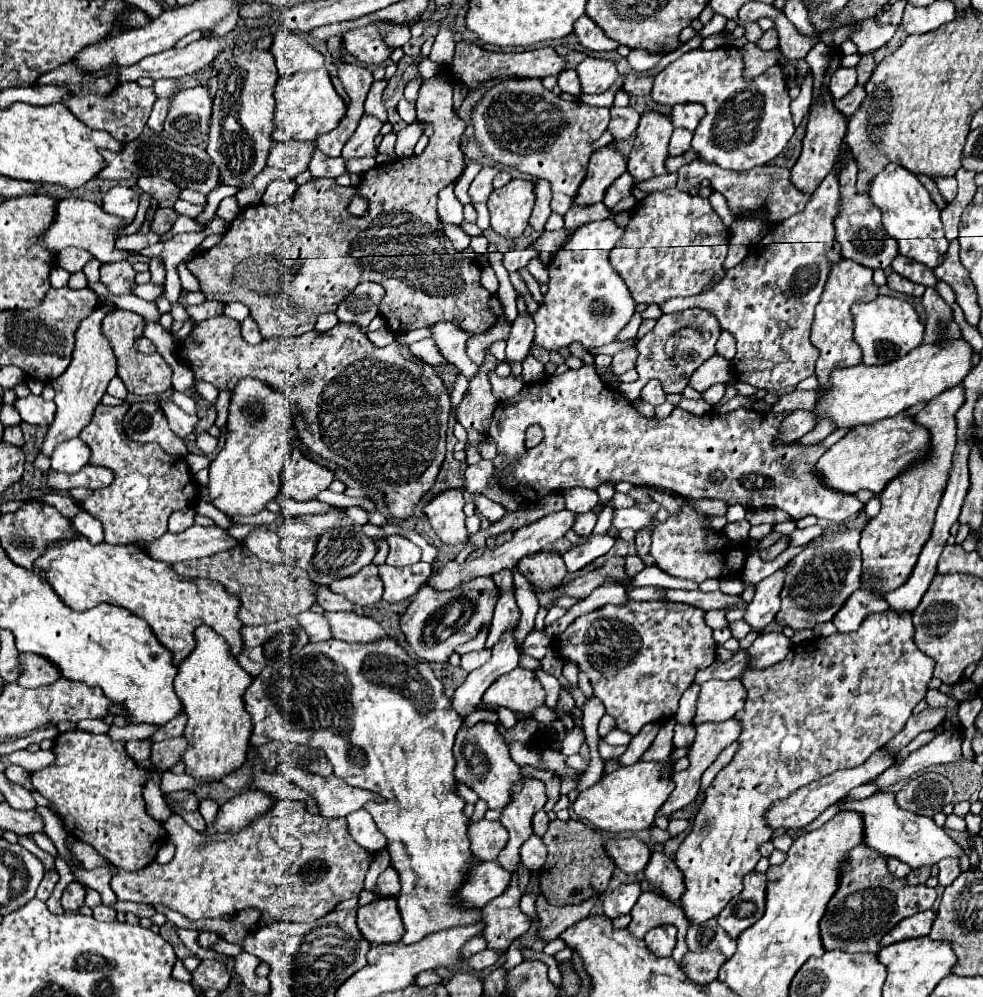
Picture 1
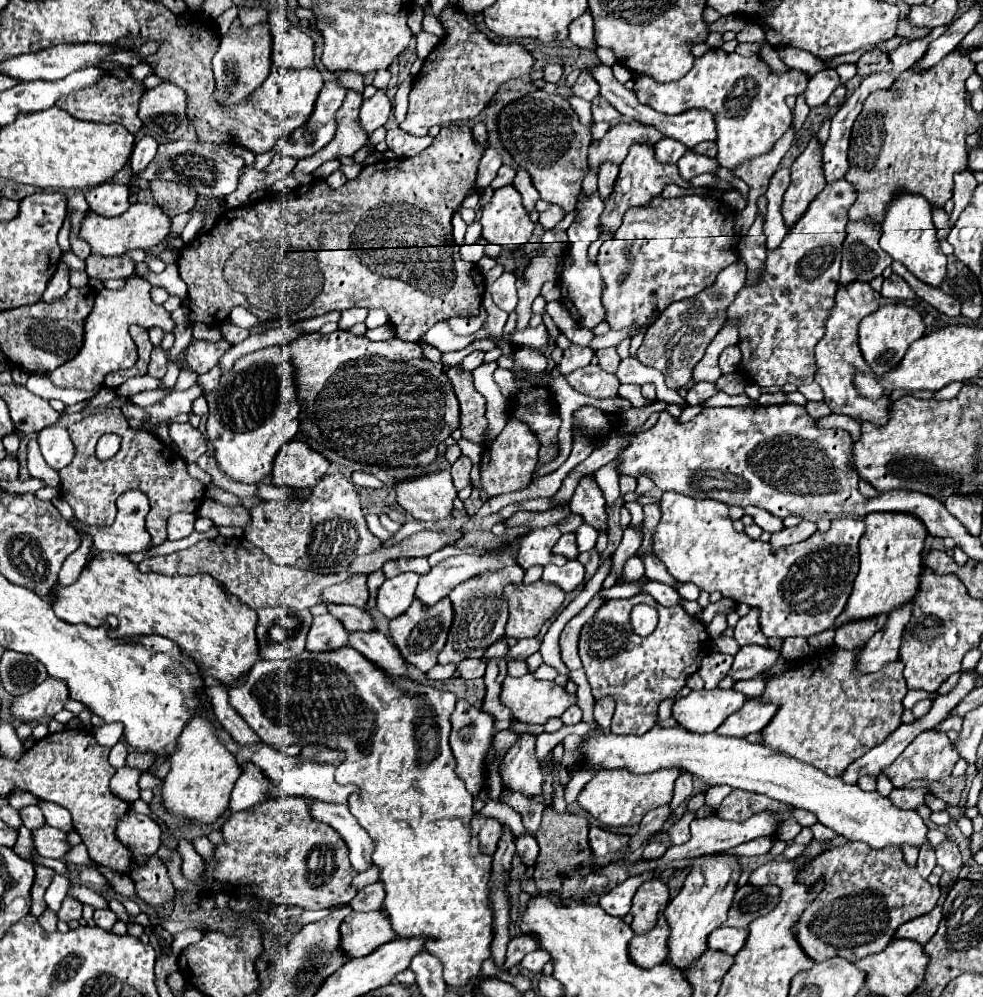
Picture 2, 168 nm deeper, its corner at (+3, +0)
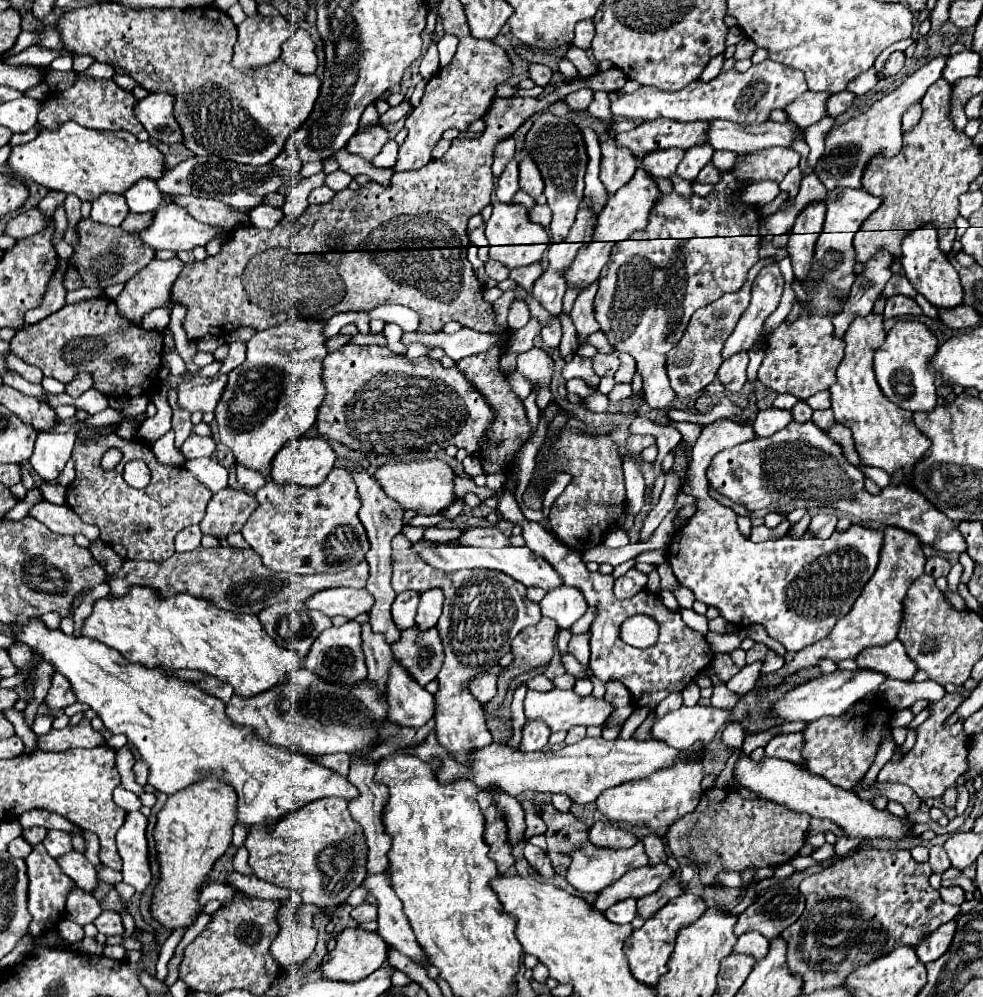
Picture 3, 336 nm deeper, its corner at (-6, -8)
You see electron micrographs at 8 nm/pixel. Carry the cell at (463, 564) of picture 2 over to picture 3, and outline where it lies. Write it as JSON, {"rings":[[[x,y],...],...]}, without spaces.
{"rings":[[[428,589],[428,591],[424,591],[420,595],[416,625],[420,629],[434,627],[438,623],[438,617],[442,615],[442,605],[444,605],[444,593],[442,593],[442,589]]]}

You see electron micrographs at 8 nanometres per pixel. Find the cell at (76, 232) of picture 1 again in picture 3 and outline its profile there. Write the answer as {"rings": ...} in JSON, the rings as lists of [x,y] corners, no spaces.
{"rings":[[[170,203],[154,211],[152,225],[132,233],[150,245],[154,251],[192,251],[196,245],[206,245],[214,237],[214,229],[196,221],[186,209]]]}

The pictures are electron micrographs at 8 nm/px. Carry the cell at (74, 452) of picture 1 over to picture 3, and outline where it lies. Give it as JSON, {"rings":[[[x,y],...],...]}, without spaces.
{"rings":[[[38,433],[34,455],[30,457],[30,465],[44,481],[54,481],[66,467],[72,455],[76,435],[68,433]]]}

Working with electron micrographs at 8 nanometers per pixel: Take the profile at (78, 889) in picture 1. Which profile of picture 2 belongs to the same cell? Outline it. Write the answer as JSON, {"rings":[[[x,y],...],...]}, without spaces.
{"rings":[[[65,897],[65,901],[63,901],[63,905],[61,905],[61,909],[59,909],[59,919],[61,921],[65,921],[65,923],[69,923],[69,921],[79,921],[81,919],[81,903],[79,901],[75,901],[75,899],[71,899],[71,897]]]}

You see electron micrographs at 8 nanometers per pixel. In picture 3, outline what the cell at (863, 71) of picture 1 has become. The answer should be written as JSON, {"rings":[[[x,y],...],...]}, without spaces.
{"rings":[[[894,51],[894,53],[888,57],[888,61],[884,63],[882,73],[884,73],[884,75],[896,75],[896,73],[902,69],[902,65],[904,65],[904,53],[902,53],[902,51]]]}

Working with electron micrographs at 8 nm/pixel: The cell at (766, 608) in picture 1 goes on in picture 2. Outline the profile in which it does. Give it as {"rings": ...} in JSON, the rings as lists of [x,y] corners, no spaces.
{"rings":[[[751,609],[749,615],[741,617],[741,621],[739,621],[737,627],[735,627],[733,639],[739,643],[739,647],[751,645],[751,643],[769,647],[767,637],[761,633],[761,627],[759,627],[759,613],[757,613],[757,609]]]}

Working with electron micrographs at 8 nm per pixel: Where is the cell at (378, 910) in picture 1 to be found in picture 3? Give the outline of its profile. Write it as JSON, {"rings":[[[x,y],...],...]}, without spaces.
{"rings":[[[360,927],[336,935],[336,947],[322,959],[326,979],[360,981],[382,967],[388,959],[388,943],[374,931]]]}

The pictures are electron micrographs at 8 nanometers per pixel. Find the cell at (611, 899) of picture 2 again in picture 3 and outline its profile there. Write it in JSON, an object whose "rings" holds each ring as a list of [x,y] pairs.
{"rings":[[[624,899],[616,905],[612,905],[610,909],[606,909],[606,919],[612,923],[630,923],[638,913],[636,913],[636,901],[634,899]]]}

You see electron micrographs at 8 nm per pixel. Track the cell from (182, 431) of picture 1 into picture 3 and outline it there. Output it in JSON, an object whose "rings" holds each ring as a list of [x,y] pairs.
{"rings":[[[190,435],[184,445],[182,453],[186,459],[198,459],[198,457],[208,457],[214,453],[214,439],[212,437],[200,437],[200,435]]]}

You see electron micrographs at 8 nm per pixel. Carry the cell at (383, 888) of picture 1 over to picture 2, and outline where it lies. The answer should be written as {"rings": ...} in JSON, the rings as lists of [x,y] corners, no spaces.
{"rings":[[[377,881],[373,885],[359,889],[349,905],[353,911],[379,911],[383,907],[383,899],[385,899],[385,889],[383,883]]]}

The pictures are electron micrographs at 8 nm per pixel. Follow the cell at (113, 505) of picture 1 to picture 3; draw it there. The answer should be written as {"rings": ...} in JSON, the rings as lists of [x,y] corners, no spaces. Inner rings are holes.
{"rings":[[[116,433],[94,435],[90,439],[78,437],[72,459],[76,467],[76,479],[66,489],[66,503],[82,521],[100,527],[100,539],[104,543],[124,545],[128,549],[128,559],[166,561],[172,557],[176,553],[176,533],[188,525],[200,523],[212,497],[210,489],[198,483],[186,467],[162,465],[156,459],[152,447],[142,439],[122,439]],[[110,447],[118,447],[124,457],[114,471],[102,471],[100,459]],[[134,459],[142,459],[152,471],[152,479],[144,489],[132,489],[122,477],[124,465]]]}

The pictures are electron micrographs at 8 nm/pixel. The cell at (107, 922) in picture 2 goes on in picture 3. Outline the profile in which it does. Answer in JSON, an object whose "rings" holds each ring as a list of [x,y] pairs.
{"rings":[[[104,911],[104,913],[94,921],[94,925],[96,925],[96,927],[98,927],[98,931],[100,931],[100,933],[104,933],[106,937],[124,933],[122,919],[120,919],[120,915],[118,915],[116,911]]]}

